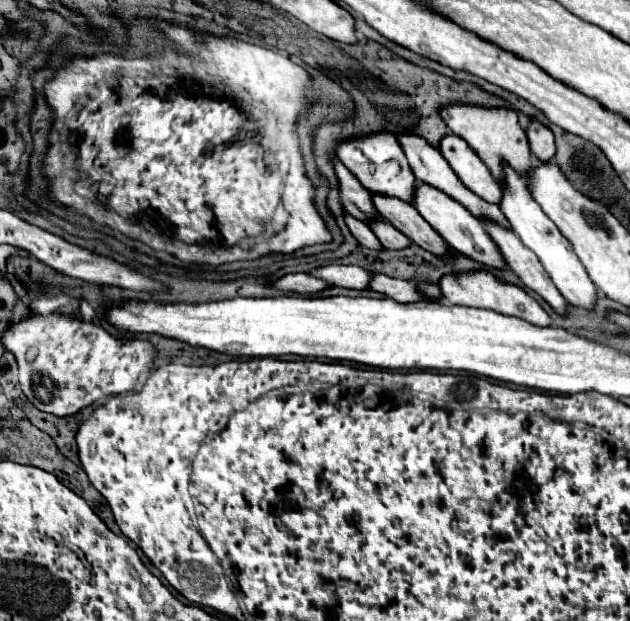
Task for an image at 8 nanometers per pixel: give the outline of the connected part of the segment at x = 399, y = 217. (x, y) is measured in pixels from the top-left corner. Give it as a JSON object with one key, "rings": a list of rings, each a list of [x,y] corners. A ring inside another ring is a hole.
{"rings":[[[372,193],[372,203],[382,219],[392,223],[398,231],[402,231],[408,239],[430,253],[446,253],[444,239],[430,227],[430,223],[414,209],[412,203],[406,203],[398,197]]]}

